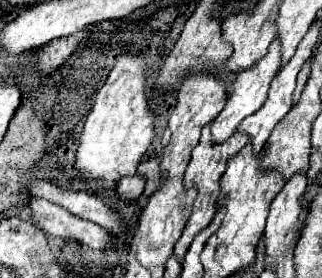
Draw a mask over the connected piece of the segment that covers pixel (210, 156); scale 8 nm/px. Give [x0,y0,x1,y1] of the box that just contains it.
[174,124,248,262]

